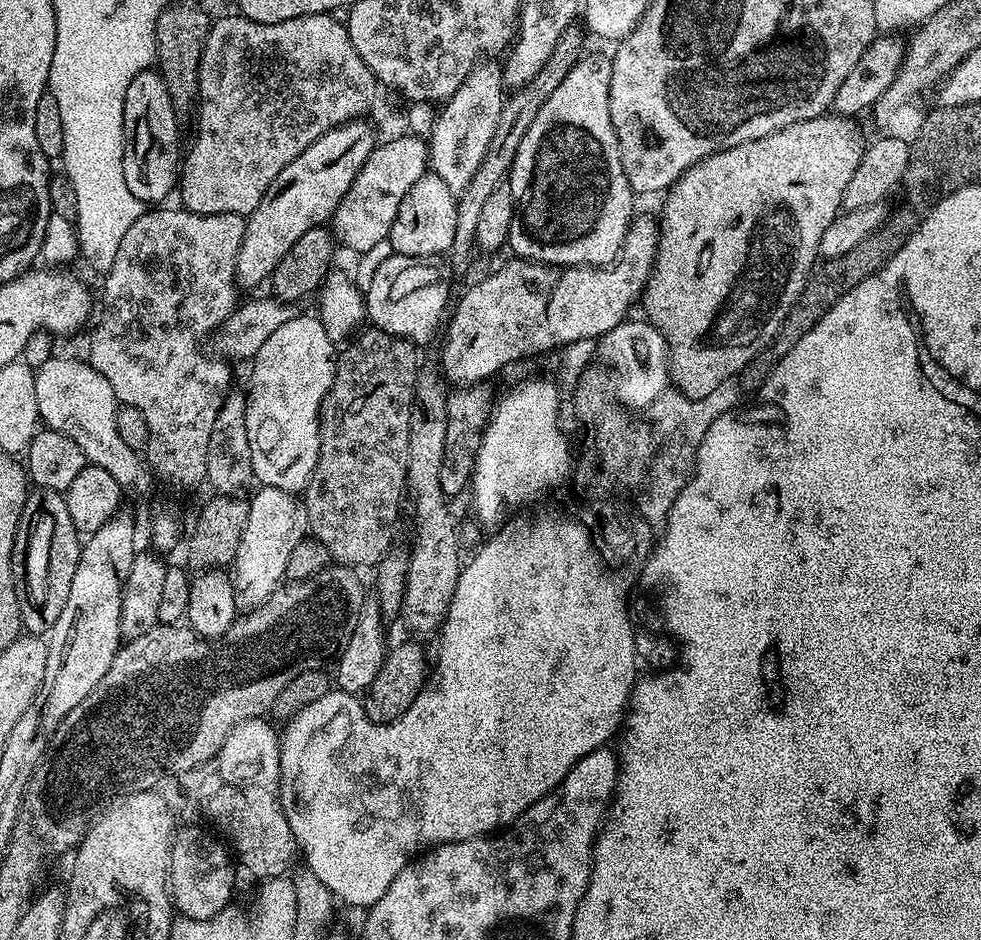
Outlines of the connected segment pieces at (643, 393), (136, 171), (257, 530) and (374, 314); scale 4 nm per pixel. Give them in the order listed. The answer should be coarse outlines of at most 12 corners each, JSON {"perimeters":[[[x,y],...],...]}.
{"perimeters":[[[626,318],[599,337],[619,403],[642,410],[664,385],[664,335]],[[159,71],[126,90],[124,173],[146,206],[173,195],[180,124]],[[299,495],[250,498],[232,565],[242,614],[278,589],[309,533]],[[440,256],[388,257],[366,284],[366,316],[423,346],[450,308]]]}

